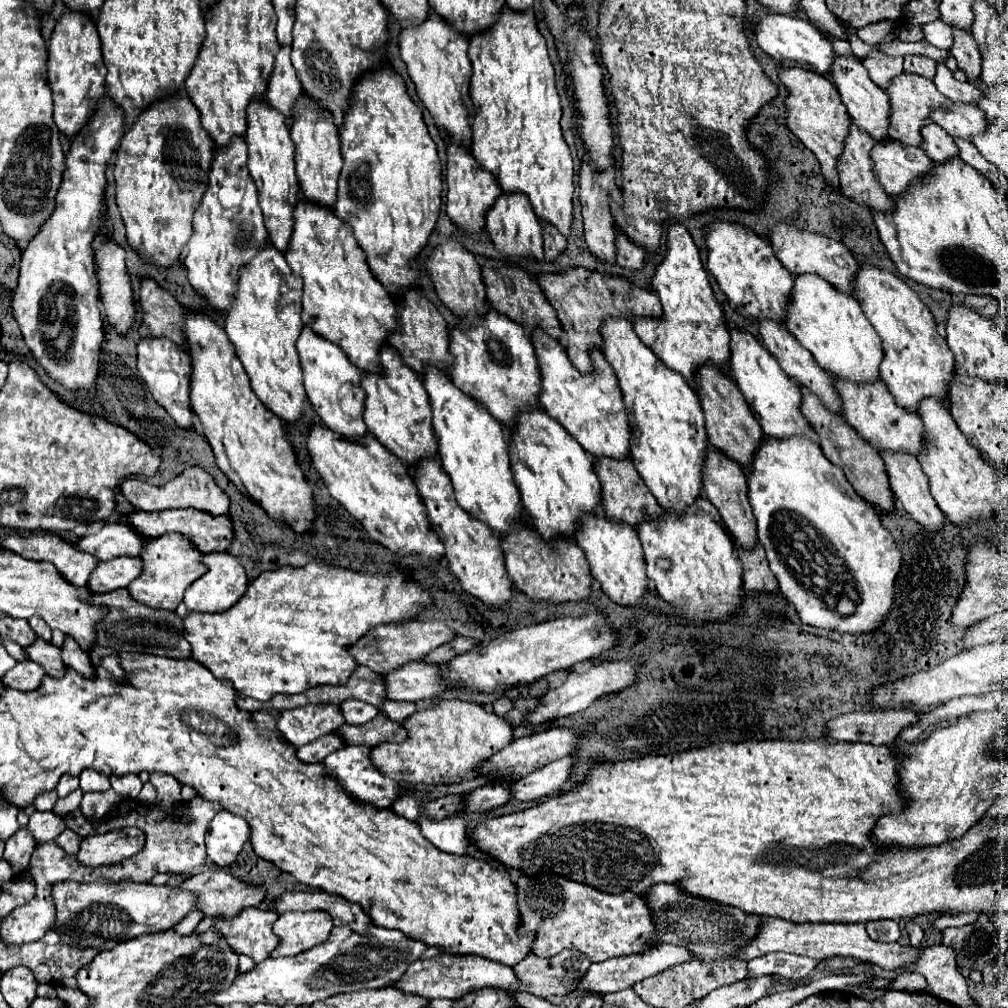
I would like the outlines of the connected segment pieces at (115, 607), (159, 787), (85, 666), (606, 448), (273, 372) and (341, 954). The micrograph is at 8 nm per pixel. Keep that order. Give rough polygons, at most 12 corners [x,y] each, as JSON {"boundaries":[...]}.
{"boundaries":[[[125,588],[95,594],[95,626],[113,652],[187,658],[181,618],[133,602]],[[151,774],[157,804],[181,802],[181,784],[171,776]],[[65,636],[61,660],[81,672],[93,674],[89,656],[79,644]],[[547,332],[531,340],[541,408],[593,458],[629,456],[631,426],[601,352],[581,374]],[[269,244],[241,268],[227,338],[287,424],[307,402],[303,282]],[[399,930],[329,938],[239,974],[209,1004],[313,1004],[383,988],[425,944]]]}

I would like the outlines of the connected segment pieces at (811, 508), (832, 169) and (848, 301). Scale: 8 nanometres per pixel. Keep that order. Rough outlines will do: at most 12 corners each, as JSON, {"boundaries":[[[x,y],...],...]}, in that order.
{"boundaries":[[[803,436],[769,440],[749,502],[801,622],[871,634],[903,560]],[[781,66],[789,130],[839,188],[849,114],[827,78]],[[795,276],[785,328],[825,372],[881,380],[883,348],[853,296]]]}

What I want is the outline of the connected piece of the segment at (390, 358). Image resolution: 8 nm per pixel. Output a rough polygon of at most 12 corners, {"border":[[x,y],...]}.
{"border":[[393,348],[365,376],[365,424],[407,466],[437,456],[423,380]]}

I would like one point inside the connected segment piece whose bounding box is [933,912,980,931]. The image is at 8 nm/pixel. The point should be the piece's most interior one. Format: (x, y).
(945, 921)

